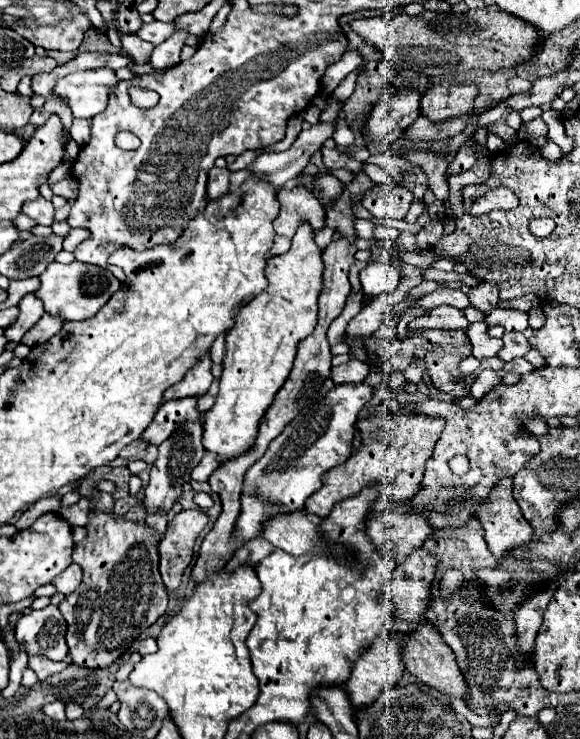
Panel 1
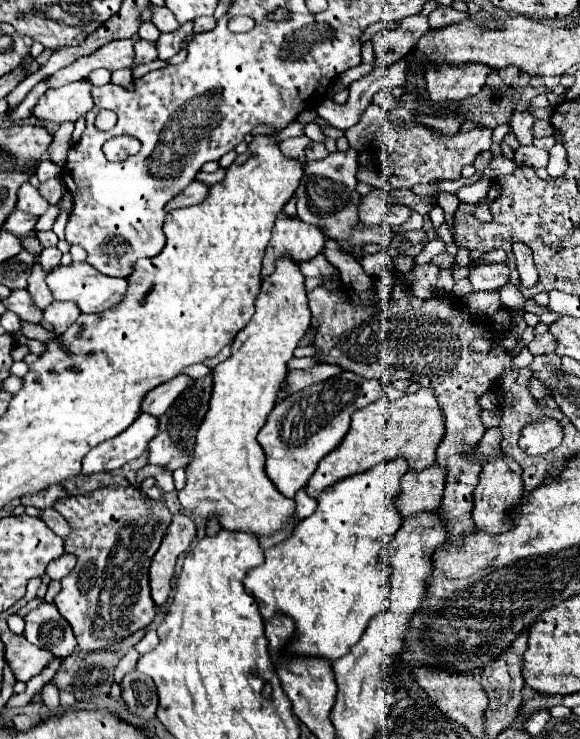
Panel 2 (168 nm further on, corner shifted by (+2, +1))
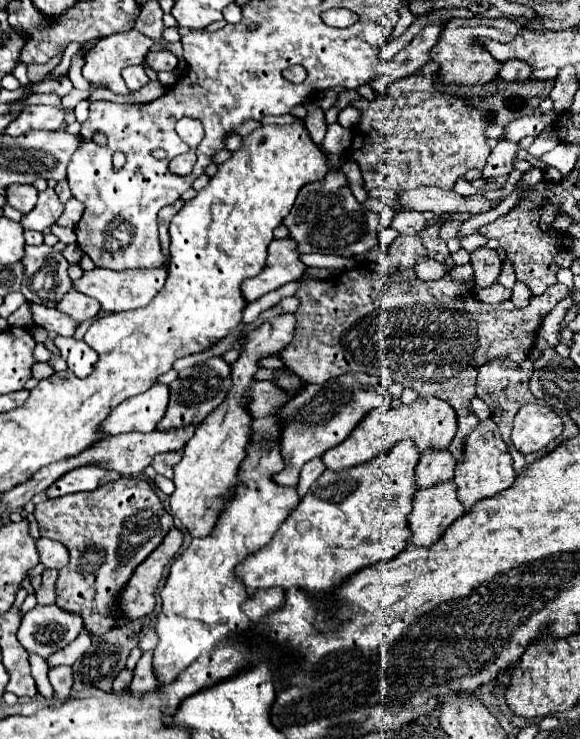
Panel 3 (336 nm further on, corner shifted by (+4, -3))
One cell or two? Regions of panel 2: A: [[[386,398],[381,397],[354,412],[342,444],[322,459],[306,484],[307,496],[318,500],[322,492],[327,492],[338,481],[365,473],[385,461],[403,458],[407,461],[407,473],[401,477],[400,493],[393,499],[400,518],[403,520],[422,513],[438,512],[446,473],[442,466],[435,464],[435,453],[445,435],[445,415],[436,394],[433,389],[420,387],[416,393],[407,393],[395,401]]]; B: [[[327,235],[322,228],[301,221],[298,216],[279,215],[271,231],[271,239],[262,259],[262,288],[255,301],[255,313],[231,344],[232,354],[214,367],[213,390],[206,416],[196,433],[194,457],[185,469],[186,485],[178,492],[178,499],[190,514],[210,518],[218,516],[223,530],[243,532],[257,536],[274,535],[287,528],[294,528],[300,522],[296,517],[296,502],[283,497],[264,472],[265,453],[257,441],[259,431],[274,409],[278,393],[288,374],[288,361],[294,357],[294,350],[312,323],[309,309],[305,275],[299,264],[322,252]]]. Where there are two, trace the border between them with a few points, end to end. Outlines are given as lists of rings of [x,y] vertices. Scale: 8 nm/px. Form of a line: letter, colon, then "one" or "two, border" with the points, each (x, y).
A: two, border (434, 464), (432, 463), (420, 471), (407, 472)
B: two, border (299, 263), (289, 254), (282, 254), (273, 263), (272, 272), (263, 278)

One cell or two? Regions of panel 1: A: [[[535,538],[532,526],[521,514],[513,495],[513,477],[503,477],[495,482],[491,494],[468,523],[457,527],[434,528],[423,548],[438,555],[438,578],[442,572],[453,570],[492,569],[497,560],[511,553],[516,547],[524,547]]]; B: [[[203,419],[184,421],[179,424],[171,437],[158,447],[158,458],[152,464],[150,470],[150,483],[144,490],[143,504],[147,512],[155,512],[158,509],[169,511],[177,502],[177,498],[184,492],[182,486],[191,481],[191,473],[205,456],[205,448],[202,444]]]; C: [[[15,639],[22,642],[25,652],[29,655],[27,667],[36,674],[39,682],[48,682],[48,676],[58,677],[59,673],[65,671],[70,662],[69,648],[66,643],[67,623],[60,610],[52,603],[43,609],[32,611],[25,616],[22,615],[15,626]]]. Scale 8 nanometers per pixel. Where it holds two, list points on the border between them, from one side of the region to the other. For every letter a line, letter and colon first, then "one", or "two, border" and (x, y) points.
A: two, border (474, 515), (483, 529), (483, 538), (487, 548), (497, 559)
B: one
C: two, border (29, 655), (40, 654), (54, 660), (67, 660)

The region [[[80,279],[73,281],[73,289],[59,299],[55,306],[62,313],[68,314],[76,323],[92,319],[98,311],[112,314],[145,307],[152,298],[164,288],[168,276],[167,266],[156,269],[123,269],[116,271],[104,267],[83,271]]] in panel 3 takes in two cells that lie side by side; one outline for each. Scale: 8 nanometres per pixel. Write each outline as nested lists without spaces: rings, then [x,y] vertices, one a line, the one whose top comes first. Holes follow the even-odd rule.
[[[167,266],[156,269],[123,269],[121,271],[95,267],[83,271],[83,273],[80,279],[73,281],[73,288],[96,299],[100,302],[103,311],[109,311],[112,314],[139,309],[148,305],[160,289],[164,288],[168,276]]]
[[[73,288],[68,294],[59,299],[55,309],[68,314],[76,323],[80,324],[97,315],[98,311],[101,311],[101,306],[96,299],[88,297],[88,295],[80,293],[80,290]]]

